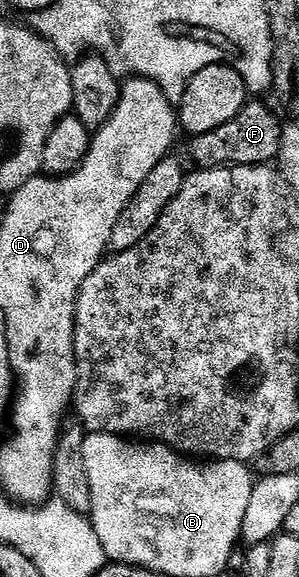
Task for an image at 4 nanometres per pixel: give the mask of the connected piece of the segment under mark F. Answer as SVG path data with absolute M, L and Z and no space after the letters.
M249 101L234 116L234 120L214 128L214 132L202 132L191 139L192 158L202 170L216 170L220 166L263 166L272 164L280 157L280 132L282 122L276 119L277 111L263 106L263 101Z

